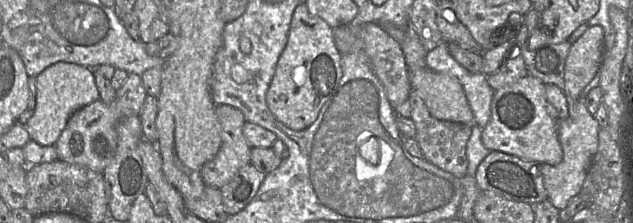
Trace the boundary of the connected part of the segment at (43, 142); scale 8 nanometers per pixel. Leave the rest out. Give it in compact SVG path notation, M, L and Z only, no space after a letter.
M57 62L37 76L37 103L32 117L25 124L32 141L41 146L55 146L69 117L75 111L99 100L94 70L75 63Z

